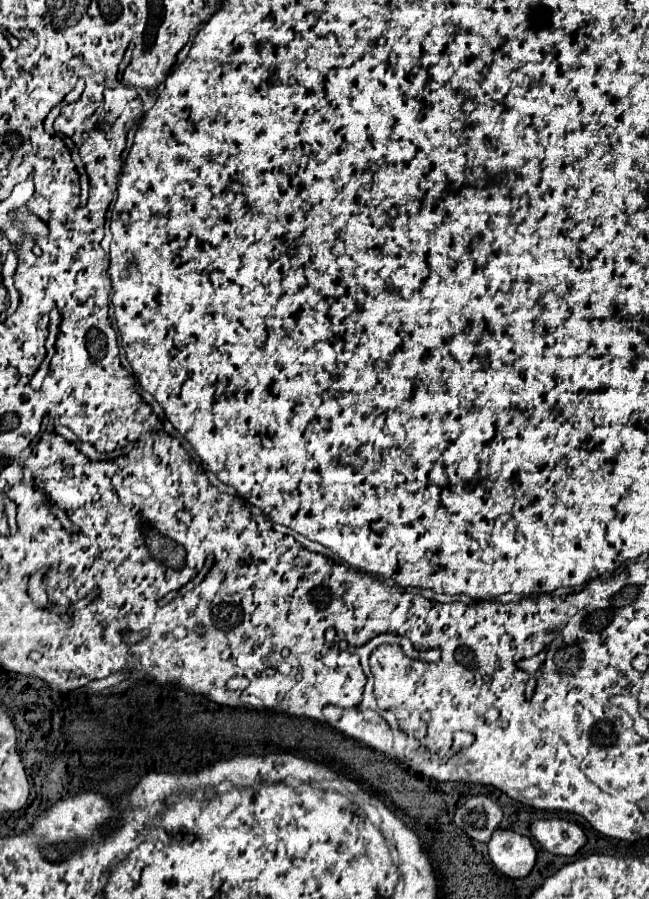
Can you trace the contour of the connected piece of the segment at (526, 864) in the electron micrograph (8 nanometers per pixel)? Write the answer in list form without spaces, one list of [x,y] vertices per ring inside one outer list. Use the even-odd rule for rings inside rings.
[[[498,828],[488,842],[488,854],[494,866],[508,878],[526,878],[536,864],[532,840],[512,830]]]

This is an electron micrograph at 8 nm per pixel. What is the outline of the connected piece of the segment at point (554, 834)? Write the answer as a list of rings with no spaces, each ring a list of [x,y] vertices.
[[[562,818],[536,820],[530,826],[530,834],[542,850],[556,856],[574,856],[586,844],[586,834],[582,828],[576,822]]]

